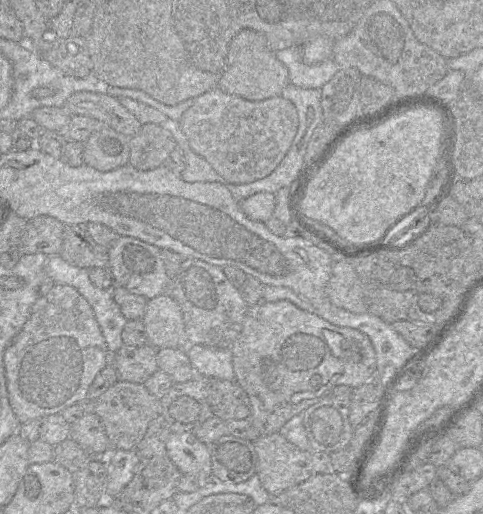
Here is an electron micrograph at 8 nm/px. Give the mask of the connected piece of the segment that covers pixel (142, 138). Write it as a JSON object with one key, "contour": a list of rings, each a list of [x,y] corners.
{"contour":[[[147,123],[130,139],[129,165],[142,171],[154,170],[165,164],[177,147],[172,133],[160,125]]]}

